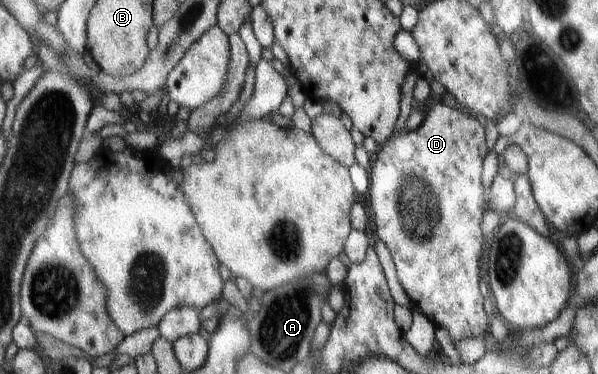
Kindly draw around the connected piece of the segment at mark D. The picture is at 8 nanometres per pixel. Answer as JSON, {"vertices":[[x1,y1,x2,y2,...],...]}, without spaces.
{"vertices":[[443,103,433,104,424,110,424,118,415,130,399,130,394,132,391,139,382,146,379,155,373,164,370,172,371,187,369,200,375,215,375,227,377,236,385,244,391,254,391,259,395,266,397,280,403,292,409,298,412,307,415,307,435,328,444,329,448,332,451,346,463,338,475,338,482,336,487,331,488,318,482,308,482,296,478,290,479,280,479,256,481,256,482,234,479,228,479,220,483,214,483,188,481,188,481,168,482,162,488,153,484,140,484,128,482,128,470,113,463,114,459,110,454,110]]}

